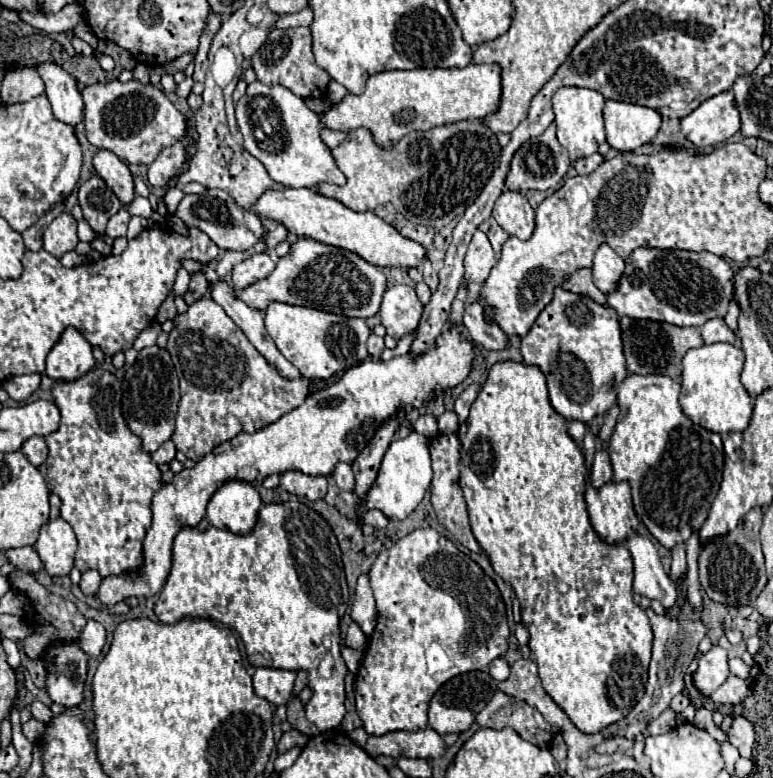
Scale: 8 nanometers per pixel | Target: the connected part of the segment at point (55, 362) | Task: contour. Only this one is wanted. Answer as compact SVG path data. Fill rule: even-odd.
M65 327L47 355L47 377L55 381L79 379L97 363L91 349L91 343L75 327Z

